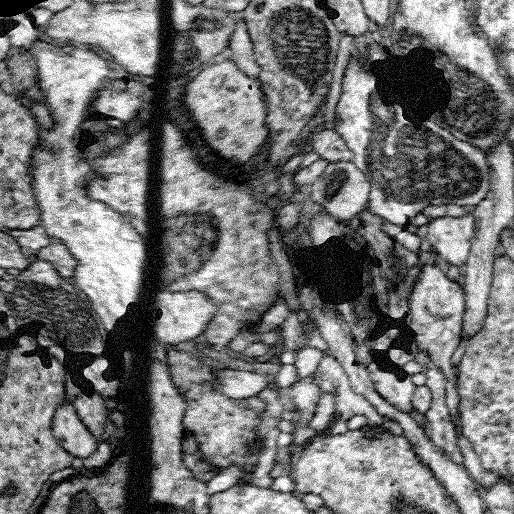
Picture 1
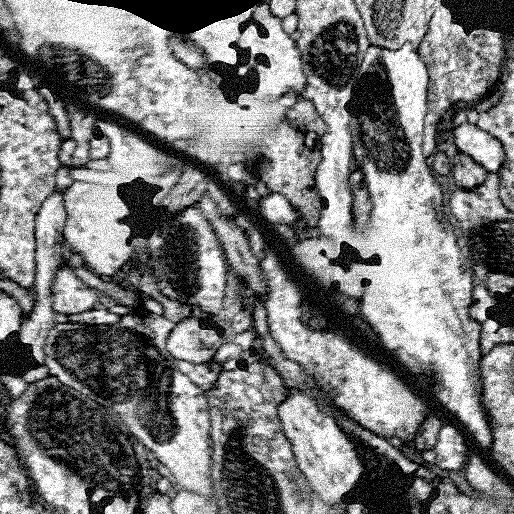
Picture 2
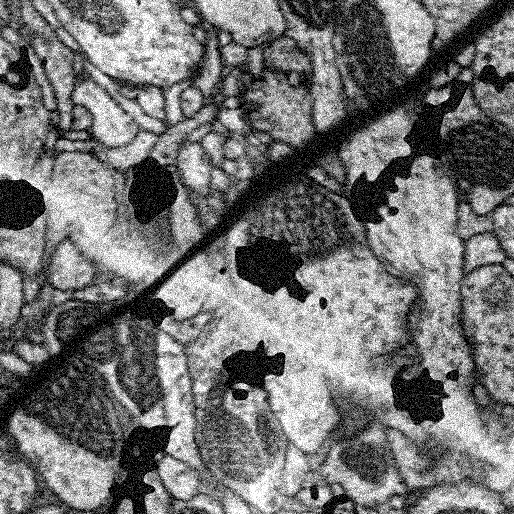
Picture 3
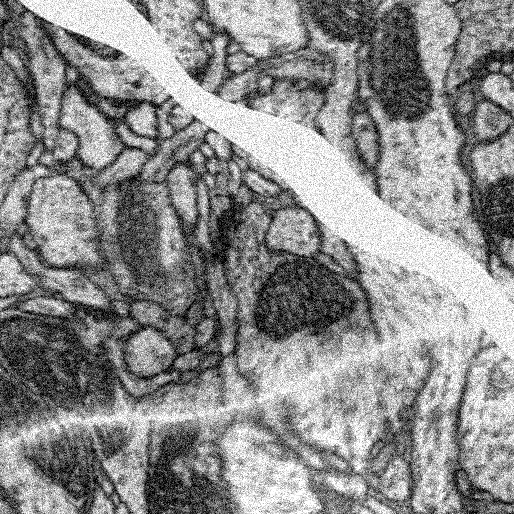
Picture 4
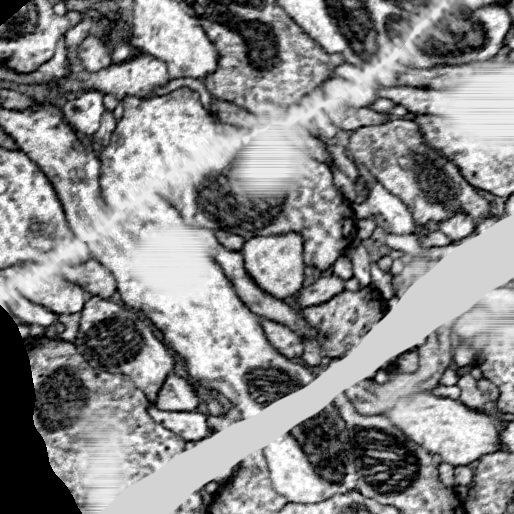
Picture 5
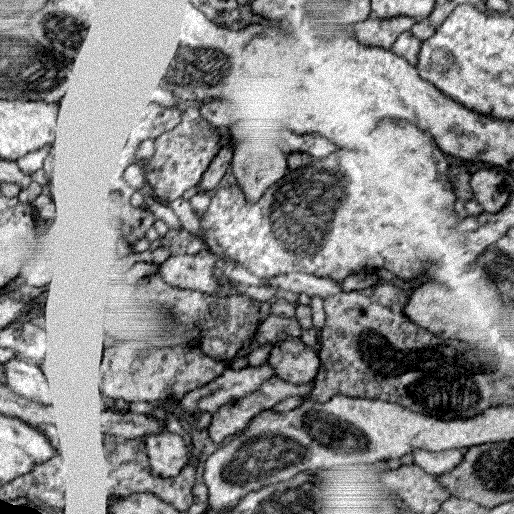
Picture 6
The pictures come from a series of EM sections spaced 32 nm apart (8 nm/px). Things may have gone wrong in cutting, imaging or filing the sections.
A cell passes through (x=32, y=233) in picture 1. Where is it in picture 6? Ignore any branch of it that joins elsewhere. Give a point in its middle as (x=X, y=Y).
(x=408, y=46)

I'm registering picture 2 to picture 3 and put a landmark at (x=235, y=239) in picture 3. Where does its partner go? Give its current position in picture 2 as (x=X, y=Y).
(x=284, y=300)

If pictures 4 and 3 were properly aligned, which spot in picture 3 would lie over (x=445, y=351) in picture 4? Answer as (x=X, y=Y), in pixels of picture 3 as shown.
(x=432, y=279)

